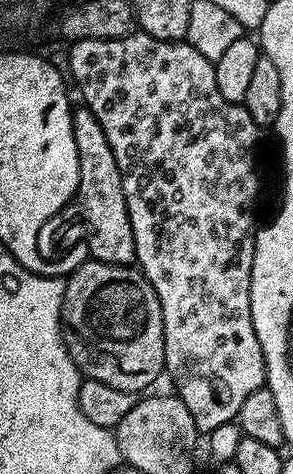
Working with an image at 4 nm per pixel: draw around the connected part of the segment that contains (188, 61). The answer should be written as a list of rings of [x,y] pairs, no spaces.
[[[135,32],[135,33],[132,33],[132,34],[129,34],[129,35],[128,35],[128,36],[124,36],[124,37],[123,37],[123,38],[117,38],[117,39],[116,39],[116,40],[108,40],[108,39],[107,39],[107,38],[80,38],[80,39],[77,39],[77,41],[75,41],[75,42],[74,42],[74,43],[73,43],[73,45],[71,45],[71,46],[74,46],[74,47],[72,47],[72,48],[71,48],[71,50],[70,50],[70,74],[71,74],[71,75],[70,75],[70,74],[69,74],[69,77],[70,77],[70,78],[71,78],[71,79],[72,79],[72,82],[73,82],[73,78],[72,78],[72,77],[74,77],[74,82],[75,82],[75,84],[76,84],[76,85],[78,85],[78,90],[79,90],[79,92],[80,92],[80,93],[82,93],[82,98],[83,98],[83,100],[84,100],[84,101],[86,101],[86,102],[83,102],[83,103],[84,103],[84,106],[85,106],[85,109],[87,109],[87,110],[90,110],[90,111],[91,111],[91,112],[92,112],[92,113],[93,113],[93,114],[94,114],[94,115],[95,115],[95,116],[96,116],[96,120],[100,120],[100,128],[104,128],[104,136],[108,136],[108,144],[112,144],[112,152],[113,152],[113,153],[114,153],[114,155],[115,155],[115,156],[116,156],[116,164],[117,164],[117,165],[118,165],[118,167],[119,167],[119,168],[120,168],[120,172],[121,172],[121,173],[122,173],[122,183],[123,183],[123,184],[124,184],[124,196],[125,196],[125,197],[126,197],[126,207],[127,207],[127,208],[128,208],[128,216],[129,216],[129,217],[130,217],[130,223],[131,223],[131,224],[132,224],[132,236],[133,236],[133,237],[134,237],[134,239],[135,239],[135,240],[136,240],[136,266],[137,266],[137,269],[139,269],[139,270],[141,270],[141,272],[142,272],[142,275],[144,275],[144,277],[146,277],[146,278],[147,278],[147,279],[148,279],[148,281],[150,281],[150,283],[151,283],[151,284],[152,284],[152,288],[153,288],[153,289],[154,289],[154,291],[155,291],[155,292],[156,292],[156,296],[157,296],[157,297],[158,297],[158,299],[159,299],[159,300],[160,300],[160,308],[161,308],[161,309],[162,309],[162,323],[163,323],[163,324],[164,324],[164,360],[165,360],[165,361],[166,361],[166,369],[165,369],[165,373],[166,373],[166,374],[167,374],[167,375],[168,375],[168,378],[169,378],[169,374],[170,374],[170,378],[171,378],[171,380],[172,380],[172,381],[174,381],[174,387],[172,387],[172,390],[173,390],[173,393],[174,393],[174,394],[175,394],[175,395],[176,395],[176,397],[177,397],[177,398],[179,398],[179,400],[180,400],[180,401],[182,401],[182,402],[183,402],[183,404],[184,404],[184,405],[185,405],[185,406],[186,406],[186,407],[187,407],[187,408],[188,408],[188,412],[192,412],[192,420],[193,420],[193,421],[194,421],[194,423],[195,423],[195,424],[196,424],[196,428],[197,428],[197,429],[198,429],[198,430],[199,430],[199,431],[200,431],[200,432],[209,432],[209,431],[211,431],[211,430],[214,430],[214,429],[216,429],[216,428],[219,428],[219,427],[220,427],[220,426],[221,426],[221,425],[222,425],[222,424],[228,424],[228,423],[229,423],[229,422],[233,422],[233,421],[235,421],[235,419],[237,419],[237,416],[238,416],[238,413],[239,413],[239,412],[240,412],[240,408],[244,408],[244,400],[248,400],[248,396],[252,396],[252,392],[256,392],[256,391],[257,391],[257,390],[261,390],[261,389],[263,389],[263,387],[265,387],[265,384],[266,384],[266,365],[265,365],[265,364],[264,364],[264,352],[263,352],[263,351],[262,351],[262,349],[261,349],[261,348],[260,348],[260,340],[256,340],[256,328],[255,328],[255,327],[254,327],[254,321],[253,321],[253,320],[252,320],[252,308],[251,308],[251,307],[250,307],[250,285],[251,285],[251,284],[252,284],[252,260],[253,260],[253,259],[254,259],[254,235],[255,235],[255,230],[256,230],[256,225],[255,225],[255,226],[254,226],[254,201],[256,201],[256,200],[257,200],[257,198],[258,198],[258,134],[260,134],[260,127],[259,127],[259,126],[258,126],[258,125],[256,125],[256,124],[255,124],[255,122],[254,122],[254,121],[253,121],[253,120],[252,120],[252,116],[251,116],[251,115],[250,115],[250,114],[249,114],[249,113],[248,113],[248,112],[247,112],[247,110],[246,110],[246,107],[245,107],[245,105],[242,105],[242,104],[239,104],[239,103],[236,103],[236,102],[229,102],[229,101],[228,101],[228,100],[224,100],[224,96],[220,96],[220,88],[216,88],[216,72],[215,72],[215,71],[214,71],[214,64],[213,64],[213,63],[212,63],[212,62],[210,62],[210,61],[209,61],[209,60],[208,60],[208,59],[206,59],[206,58],[205,58],[205,57],[204,57],[204,56],[202,56],[202,55],[201,55],[201,54],[200,54],[200,52],[198,52],[198,51],[197,51],[197,50],[196,50],[196,48],[194,48],[194,47],[192,47],[192,46],[190,46],[190,44],[189,44],[189,42],[187,42],[187,41],[186,41],[186,40],[181,40],[181,41],[172,41],[172,42],[169,42],[169,41],[168,41],[168,40],[162,40],[162,39],[157,39],[157,38],[155,38],[155,37],[154,37],[154,36],[152,36],[152,35],[148,35],[148,34],[145,34],[145,33],[143,33],[143,32]]]

